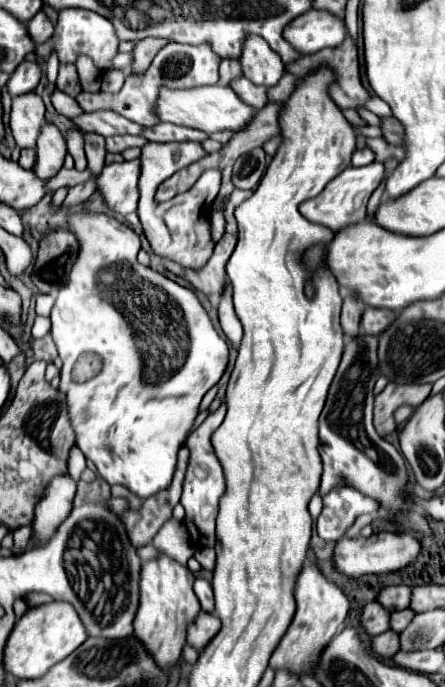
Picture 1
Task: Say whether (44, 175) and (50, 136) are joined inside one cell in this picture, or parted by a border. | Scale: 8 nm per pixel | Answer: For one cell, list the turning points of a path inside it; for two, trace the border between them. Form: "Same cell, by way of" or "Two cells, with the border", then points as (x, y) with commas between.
Same cell, by way of (45, 152)

